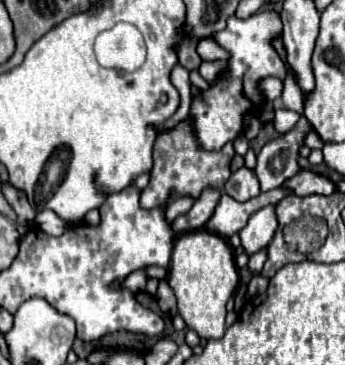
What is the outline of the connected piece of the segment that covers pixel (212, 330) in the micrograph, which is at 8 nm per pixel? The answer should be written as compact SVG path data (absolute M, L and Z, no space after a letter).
M205 229L177 237L167 281L177 297L179 315L185 319L187 327L195 329L203 339L219 339L225 333L225 303L239 281L227 239Z

